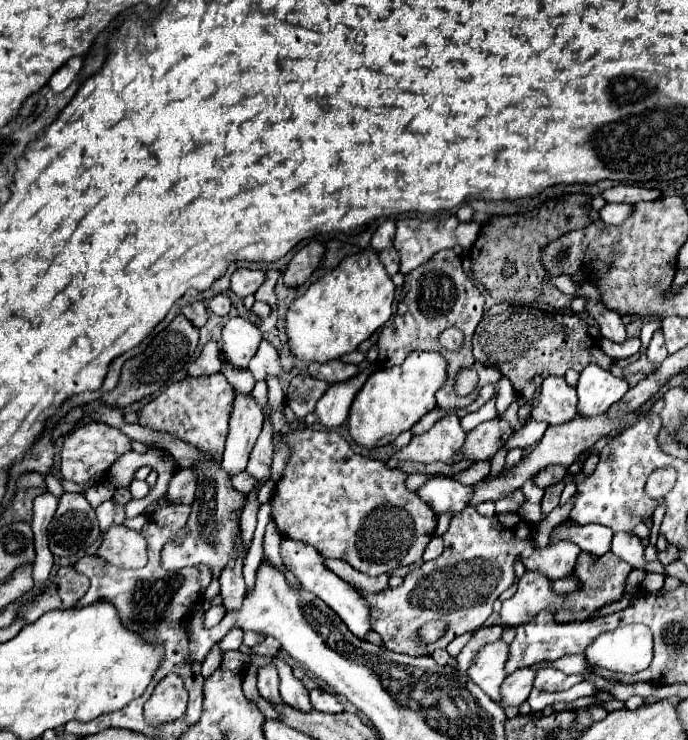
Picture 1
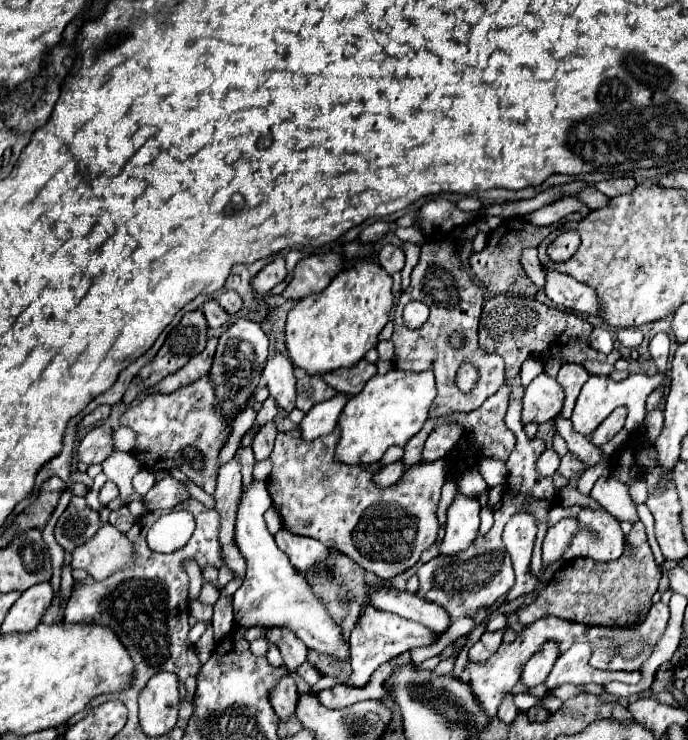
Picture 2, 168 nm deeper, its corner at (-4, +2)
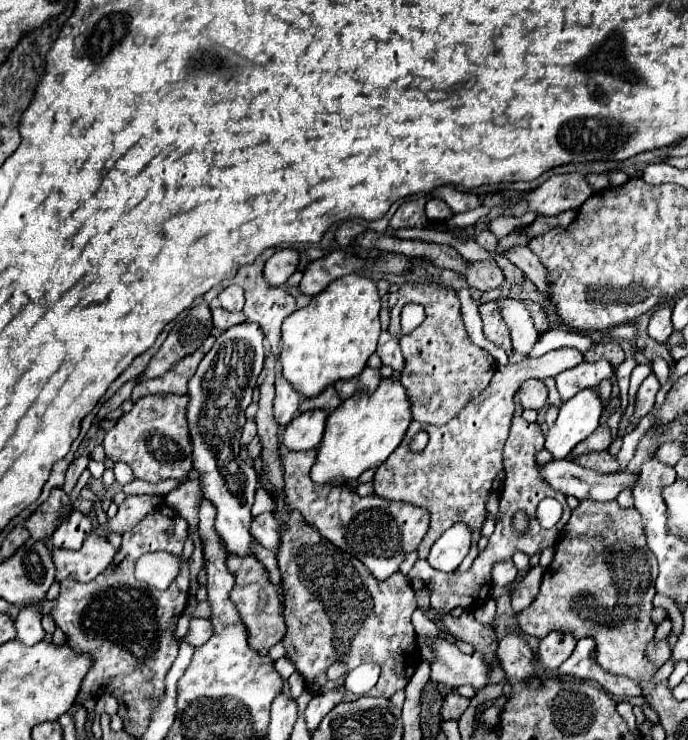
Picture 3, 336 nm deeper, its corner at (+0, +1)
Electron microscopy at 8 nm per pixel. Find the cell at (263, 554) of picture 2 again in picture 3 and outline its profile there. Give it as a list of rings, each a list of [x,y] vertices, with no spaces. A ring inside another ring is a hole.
[[[240,323],[230,329],[226,329],[214,343],[214,347],[204,355],[200,361],[196,373],[188,381],[188,407],[186,407],[186,419],[188,419],[188,429],[190,429],[190,441],[192,441],[192,463],[194,469],[198,471],[198,481],[200,481],[200,493],[204,499],[208,499],[216,507],[216,523],[214,529],[216,533],[226,541],[228,551],[244,557],[250,555],[250,521],[252,513],[250,507],[254,503],[254,491],[258,485],[256,469],[242,461],[238,457],[240,449],[240,435],[242,435],[242,425],[246,423],[244,411],[252,403],[252,391],[254,391],[254,381],[262,371],[264,365],[264,333],[258,323]]]

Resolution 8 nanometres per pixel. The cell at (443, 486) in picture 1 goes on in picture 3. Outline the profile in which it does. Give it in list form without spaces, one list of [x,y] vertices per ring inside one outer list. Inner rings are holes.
[[[454,525],[434,543],[428,555],[428,563],[442,573],[452,573],[464,561],[468,549],[470,549],[470,529],[466,529],[464,525]]]

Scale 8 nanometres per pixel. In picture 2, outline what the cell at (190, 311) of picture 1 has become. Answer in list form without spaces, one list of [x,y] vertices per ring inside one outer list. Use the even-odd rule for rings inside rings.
[[[208,300],[208,302],[204,302],[202,312],[204,312],[204,316],[206,316],[210,328],[220,328],[222,324],[228,322],[228,314],[218,306],[216,300]]]

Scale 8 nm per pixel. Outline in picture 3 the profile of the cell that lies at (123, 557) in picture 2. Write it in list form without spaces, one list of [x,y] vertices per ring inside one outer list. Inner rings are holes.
[[[92,533],[84,541],[80,551],[54,549],[52,561],[56,567],[56,581],[74,579],[80,583],[88,583],[110,565],[114,555],[116,549],[96,533]]]

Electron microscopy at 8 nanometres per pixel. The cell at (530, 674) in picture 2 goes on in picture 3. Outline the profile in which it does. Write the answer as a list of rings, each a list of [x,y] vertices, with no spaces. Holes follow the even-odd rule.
[[[552,631],[540,641],[538,649],[538,661],[544,669],[558,669],[574,651],[576,637],[572,633]]]

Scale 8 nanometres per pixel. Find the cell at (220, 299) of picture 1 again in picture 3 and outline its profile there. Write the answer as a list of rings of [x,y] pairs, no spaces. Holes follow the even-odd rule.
[[[228,285],[220,295],[218,295],[220,307],[226,311],[242,311],[244,307],[244,289],[238,285]]]

